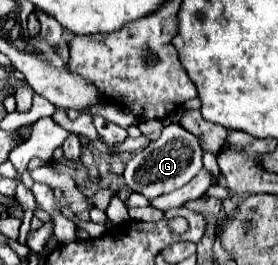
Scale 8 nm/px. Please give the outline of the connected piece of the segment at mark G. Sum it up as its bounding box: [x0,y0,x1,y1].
[124,124,202,200]

